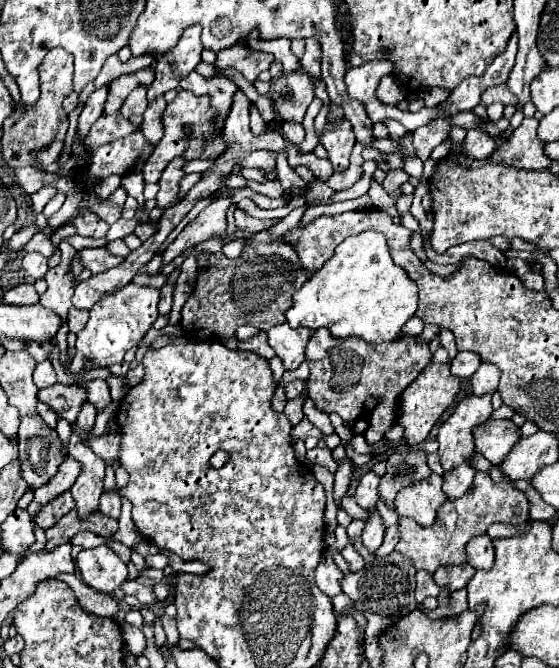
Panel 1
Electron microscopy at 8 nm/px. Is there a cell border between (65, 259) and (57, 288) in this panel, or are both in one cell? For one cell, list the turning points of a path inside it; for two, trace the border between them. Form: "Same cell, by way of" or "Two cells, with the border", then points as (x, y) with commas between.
Same cell, by way of (60, 274)

